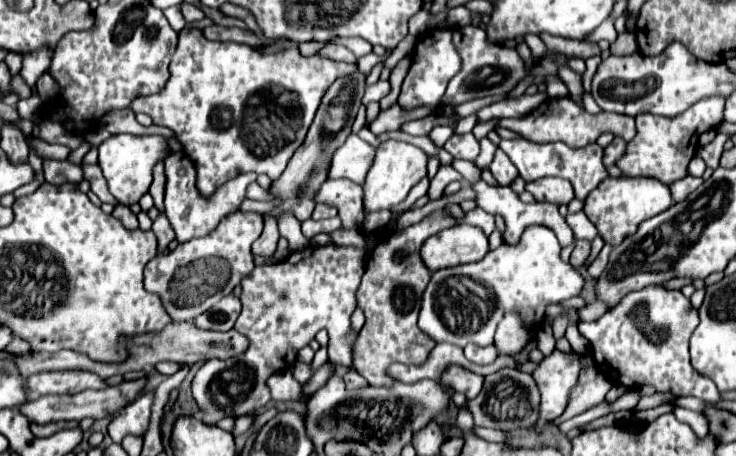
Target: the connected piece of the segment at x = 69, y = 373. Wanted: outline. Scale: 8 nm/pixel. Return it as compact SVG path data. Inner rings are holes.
M67 369L67 371L43 371L27 379L27 387L33 395L61 395L79 393L85 389L103 389L107 381L91 371Z

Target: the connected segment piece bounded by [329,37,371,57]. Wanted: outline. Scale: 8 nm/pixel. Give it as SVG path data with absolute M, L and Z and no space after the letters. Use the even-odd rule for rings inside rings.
M335 37L329 43L331 45L343 45L343 47L347 47L351 53L355 53L355 57L371 53L371 43L365 41L365 39L359 39L359 37Z

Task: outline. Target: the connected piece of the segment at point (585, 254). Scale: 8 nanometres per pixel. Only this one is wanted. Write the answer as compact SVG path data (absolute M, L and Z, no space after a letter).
M577 239L575 249L571 253L571 263L575 263L575 267L581 267L589 259L589 253L591 253L591 241Z

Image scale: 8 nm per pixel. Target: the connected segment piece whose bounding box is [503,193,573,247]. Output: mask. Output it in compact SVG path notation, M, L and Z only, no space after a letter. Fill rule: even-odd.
M511 193L511 227L505 227L503 241L509 245L519 243L523 231L535 223L549 227L563 247L573 241L573 231L555 203L523 203L517 193Z

